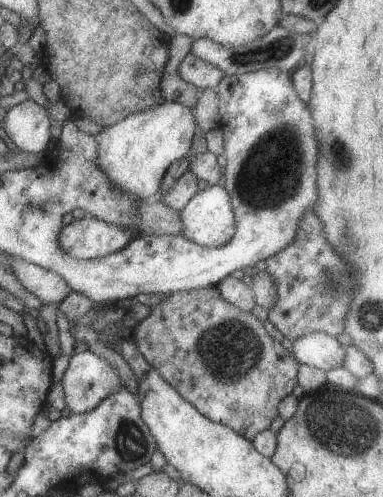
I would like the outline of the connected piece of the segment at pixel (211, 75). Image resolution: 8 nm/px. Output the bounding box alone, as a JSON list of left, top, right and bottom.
[178,54,224,91]

